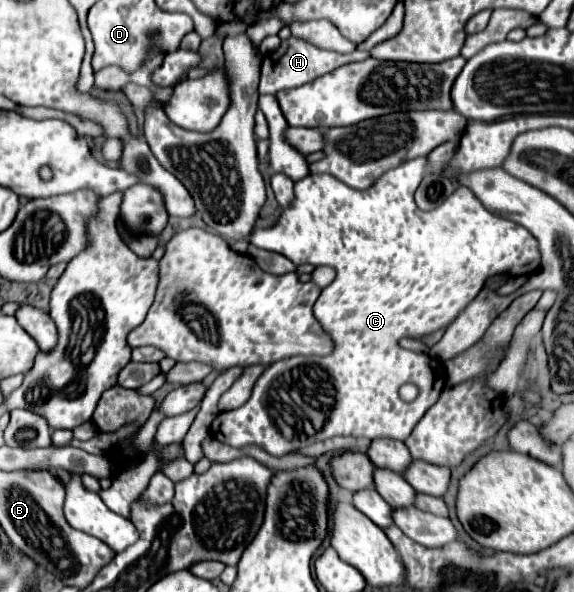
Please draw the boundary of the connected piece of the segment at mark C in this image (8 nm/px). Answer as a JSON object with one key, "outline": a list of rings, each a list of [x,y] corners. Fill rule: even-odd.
{"outline":[[[416,157],[416,159],[408,159],[404,161],[402,165],[386,171],[370,189],[364,189],[364,191],[358,191],[358,189],[352,189],[348,187],[346,183],[338,181],[336,177],[332,177],[330,173],[316,173],[316,175],[308,175],[300,181],[294,183],[294,201],[282,209],[282,215],[280,219],[272,225],[272,227],[266,227],[266,229],[254,229],[252,235],[250,235],[250,243],[254,247],[260,247],[260,249],[266,249],[266,251],[274,251],[274,253],[280,253],[288,259],[294,261],[294,265],[304,265],[304,263],[310,263],[314,267],[320,267],[320,265],[328,265],[332,269],[336,269],[336,279],[326,287],[322,289],[318,301],[314,303],[314,317],[318,319],[318,323],[322,323],[324,331],[332,337],[334,341],[334,351],[330,355],[324,355],[324,357],[302,357],[302,355],[296,355],[296,357],[290,357],[290,359],[282,359],[282,361],[276,361],[272,363],[270,367],[264,369],[264,373],[258,377],[256,385],[254,385],[254,391],[252,391],[252,397],[238,409],[232,409],[232,411],[226,411],[226,413],[218,413],[214,423],[212,423],[212,435],[230,445],[230,447],[244,447],[244,445],[250,445],[250,443],[256,443],[260,445],[264,451],[268,451],[270,455],[274,457],[282,457],[286,453],[292,453],[292,451],[298,451],[302,447],[308,447],[316,441],[322,441],[322,439],[328,439],[328,437],[334,437],[334,435],[352,435],[352,437],[368,437],[368,439],[378,439],[378,437],[390,437],[390,439],[398,439],[398,441],[406,441],[406,437],[412,433],[412,429],[416,427],[416,423],[422,419],[422,415],[428,411],[430,405],[434,405],[439,399],[439,395],[445,386],[445,378],[436,377],[431,369],[432,364],[429,364],[430,357],[425,353],[419,353],[416,351],[410,351],[410,349],[402,349],[398,345],[398,341],[402,337],[410,337],[410,339],[420,339],[424,335],[430,335],[434,331],[440,331],[440,329],[446,329],[448,325],[452,325],[456,321],[456,317],[478,297],[478,293],[482,291],[486,279],[490,275],[498,275],[498,273],[510,273],[510,275],[532,275],[540,269],[540,249],[538,249],[538,241],[534,239],[534,235],[520,227],[518,223],[514,221],[508,221],[508,219],[502,219],[502,217],[496,217],[492,215],[480,201],[478,197],[468,189],[468,187],[458,187],[452,197],[448,197],[440,207],[436,207],[436,211],[420,211],[414,203],[414,191],[416,187],[420,185],[422,177],[428,173],[428,159],[426,157]],[[402,383],[414,383],[418,387],[418,397],[410,403],[402,401],[400,395],[398,395],[398,389]]]}

